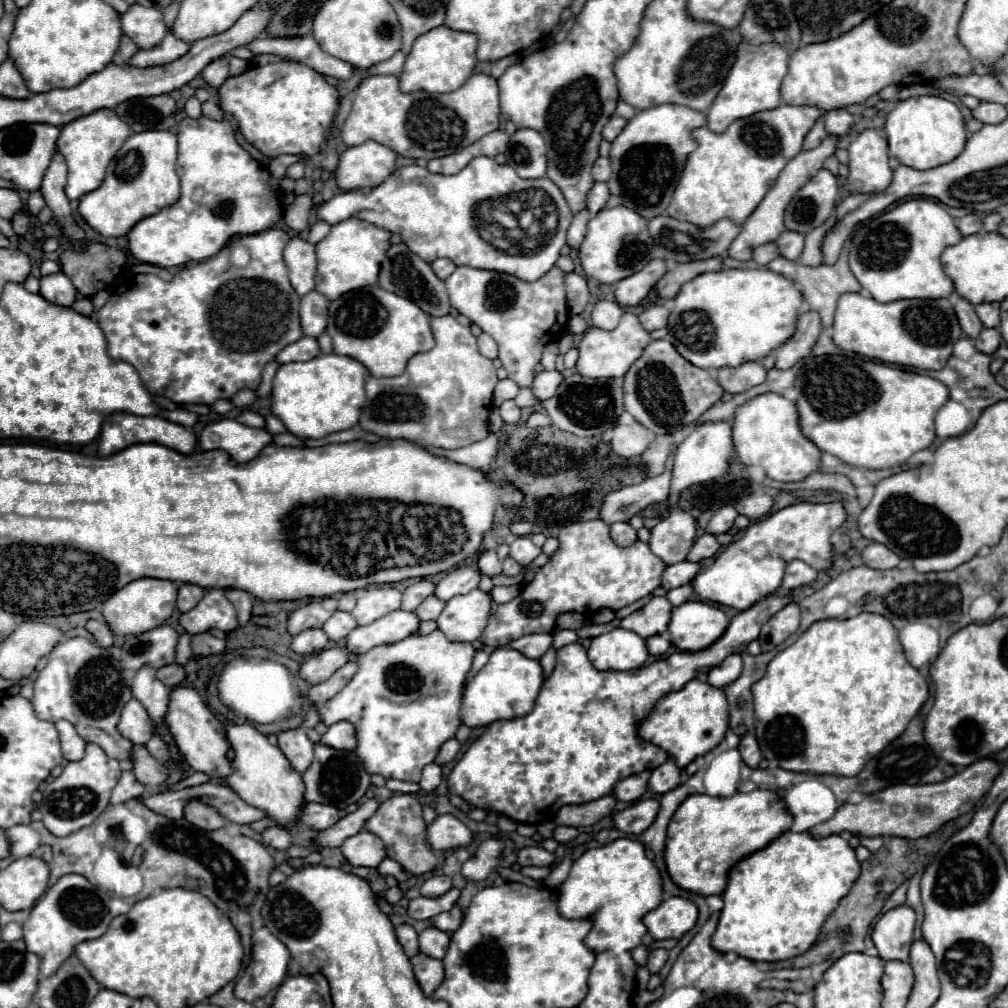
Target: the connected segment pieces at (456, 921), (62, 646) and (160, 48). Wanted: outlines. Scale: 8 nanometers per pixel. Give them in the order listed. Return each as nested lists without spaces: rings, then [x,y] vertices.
[[[455,905],[451,911],[447,913],[439,913],[435,919],[433,919],[433,925],[445,933],[453,933],[459,925],[461,925],[461,919],[463,919],[463,913],[461,909]]]
[[[73,637],[61,641],[51,653],[47,667],[33,683],[35,695],[31,699],[35,715],[43,721],[69,721],[77,733],[87,741],[99,745],[109,757],[131,765],[133,743],[121,737],[117,731],[119,715],[125,703],[133,697],[129,685],[123,679],[123,669],[107,649],[91,643],[85,637]]]
[[[169,31],[165,35],[165,39],[153,47],[153,49],[147,49],[147,51],[137,51],[133,57],[131,57],[131,65],[135,67],[153,67],[153,65],[167,65],[179,57],[183,57],[183,53],[187,53],[191,45],[185,43],[185,41],[179,41],[177,37],[173,37],[173,33]]]

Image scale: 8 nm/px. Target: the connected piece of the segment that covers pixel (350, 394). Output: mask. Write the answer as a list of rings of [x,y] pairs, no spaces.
[[[319,355],[311,361],[305,363],[287,363],[281,365],[275,379],[273,379],[273,393],[271,393],[271,411],[273,415],[277,415],[283,425],[287,427],[289,433],[297,435],[297,437],[325,437],[329,433],[335,431],[345,431],[351,429],[353,425],[357,425],[363,403],[365,403],[365,379],[367,379],[367,369],[351,359],[351,357],[343,357],[343,355]]]

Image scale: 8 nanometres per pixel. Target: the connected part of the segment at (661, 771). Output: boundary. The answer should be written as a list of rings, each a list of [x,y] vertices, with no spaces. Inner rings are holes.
[[[667,759],[663,765],[659,765],[657,769],[651,771],[651,777],[649,777],[649,791],[651,793],[657,793],[657,795],[663,795],[663,793],[669,793],[671,789],[675,789],[679,785],[679,769],[675,767],[675,763],[671,759]]]

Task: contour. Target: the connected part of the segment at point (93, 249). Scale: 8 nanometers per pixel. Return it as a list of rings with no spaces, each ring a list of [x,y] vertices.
[[[89,243],[85,249],[67,249],[61,255],[63,273],[73,281],[75,289],[91,297],[105,289],[125,267],[125,253],[101,243]]]

